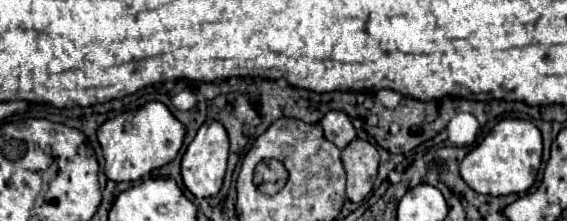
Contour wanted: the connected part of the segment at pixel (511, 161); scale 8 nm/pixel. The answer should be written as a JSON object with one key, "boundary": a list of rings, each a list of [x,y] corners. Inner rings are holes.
{"boundary":[[[501,120],[461,162],[461,178],[479,194],[507,196],[531,188],[541,166],[541,132],[527,120]]]}

